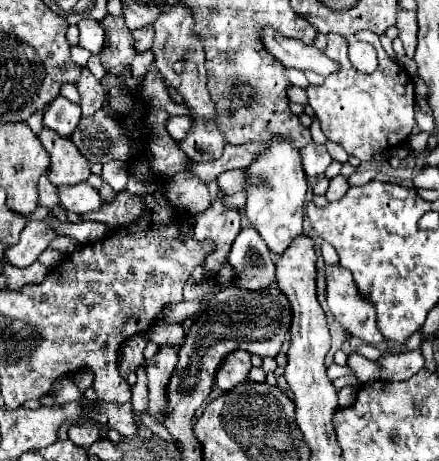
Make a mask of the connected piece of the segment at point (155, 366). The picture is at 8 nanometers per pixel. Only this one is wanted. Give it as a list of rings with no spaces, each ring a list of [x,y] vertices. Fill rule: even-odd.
[[[161,347],[159,353],[145,362],[145,370],[149,377],[149,409],[147,413],[157,421],[163,423],[163,417],[167,413],[167,401],[165,401],[165,389],[169,385],[169,377],[173,375],[173,369],[177,365],[177,353],[179,347]]]

